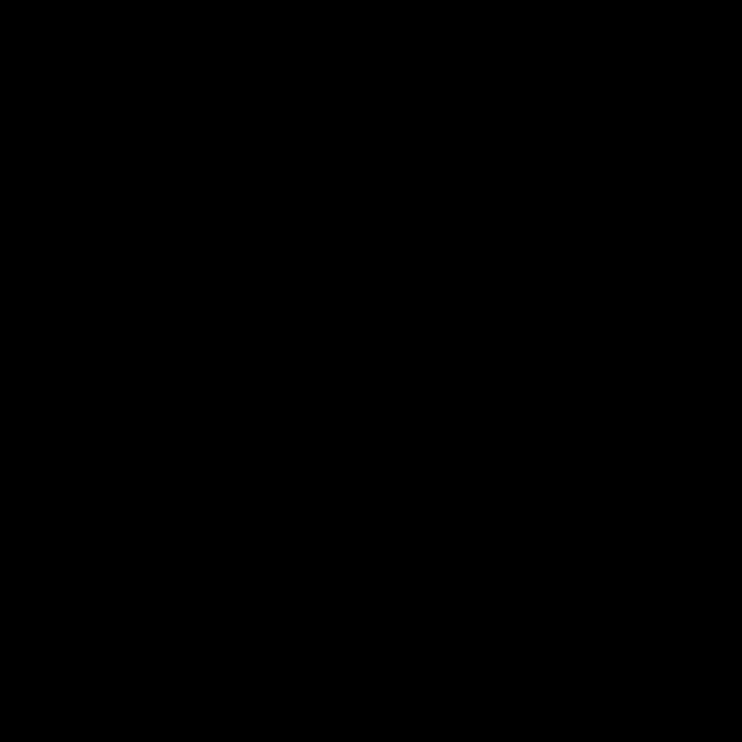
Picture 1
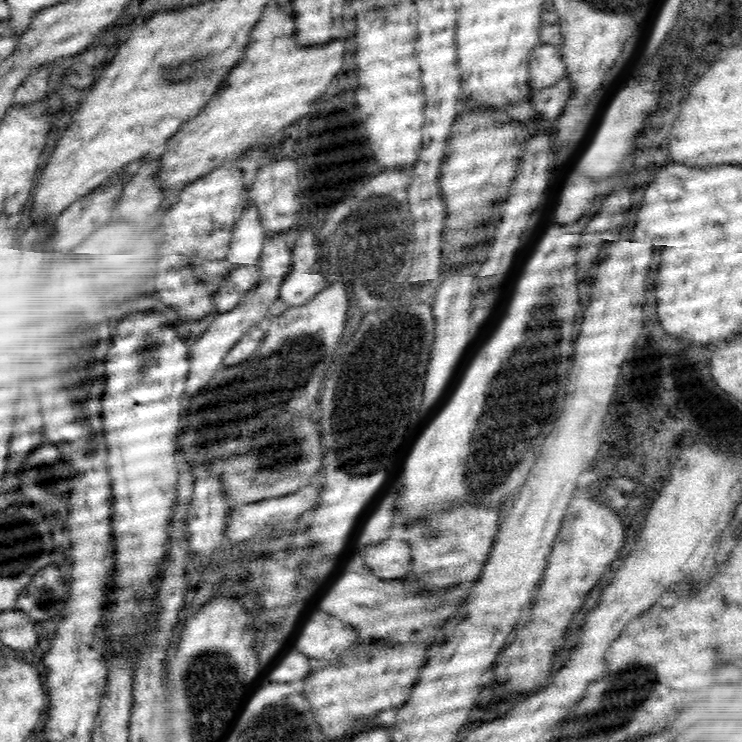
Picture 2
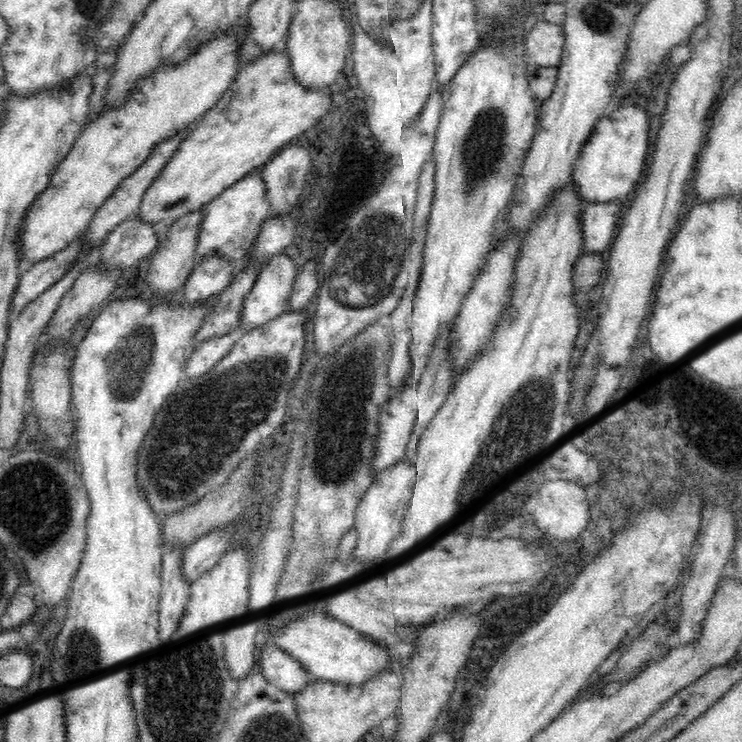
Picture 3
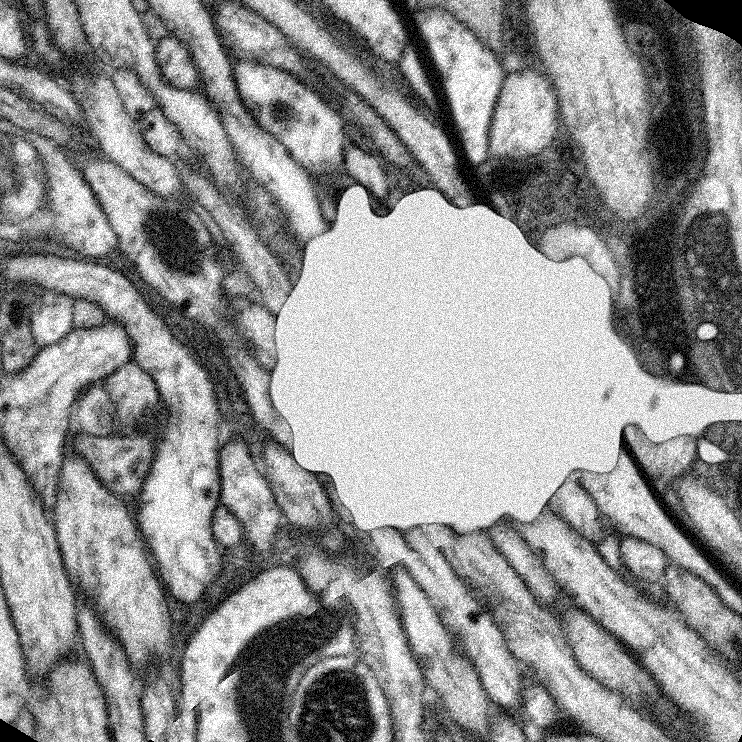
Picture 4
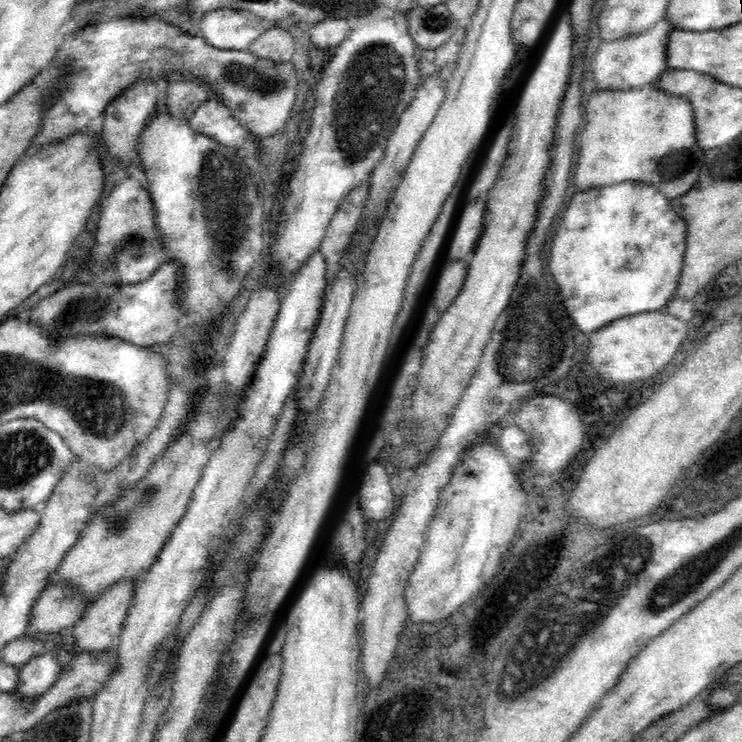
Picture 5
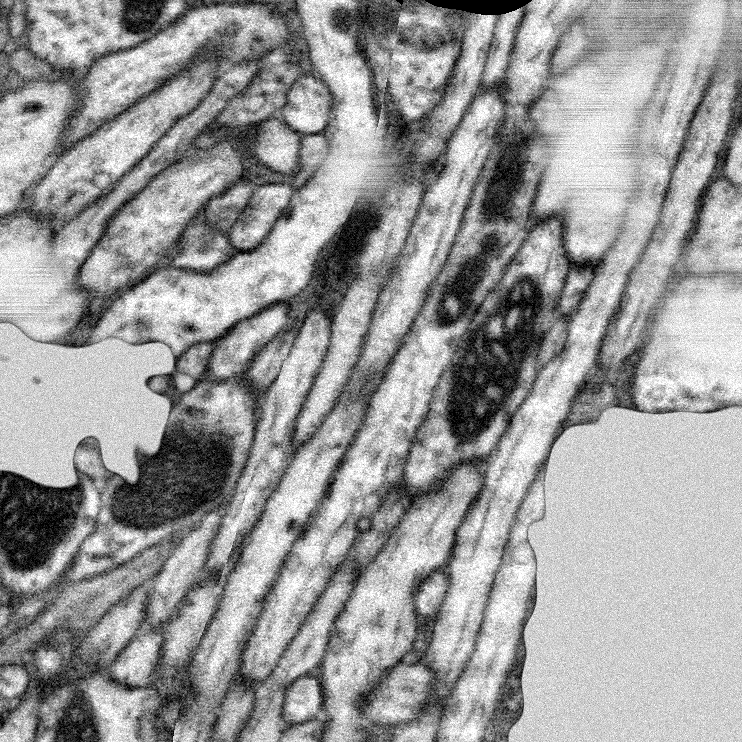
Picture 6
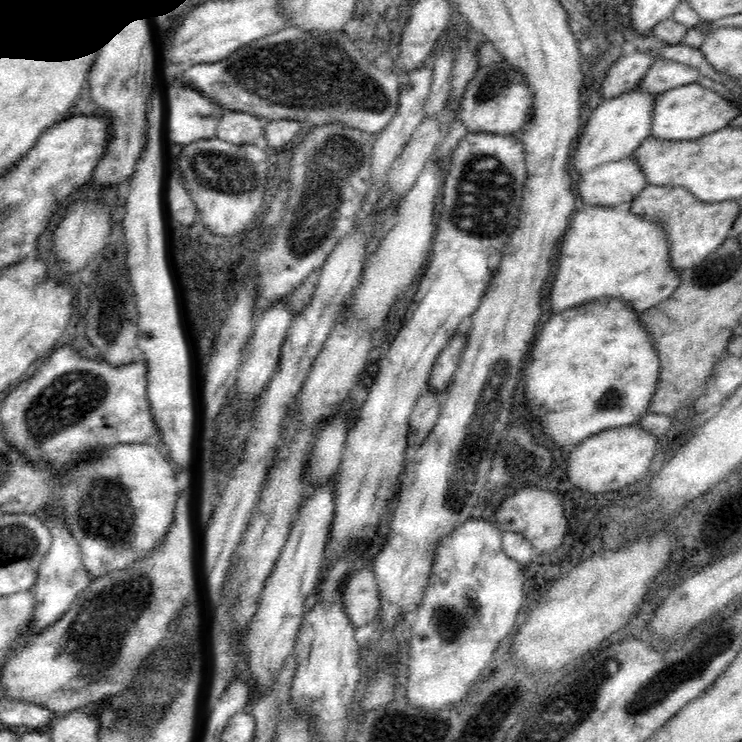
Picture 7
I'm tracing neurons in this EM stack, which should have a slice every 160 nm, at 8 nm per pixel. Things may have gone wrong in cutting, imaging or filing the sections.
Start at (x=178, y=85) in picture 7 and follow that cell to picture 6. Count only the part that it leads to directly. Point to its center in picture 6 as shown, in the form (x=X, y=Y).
(x=307, y=108)

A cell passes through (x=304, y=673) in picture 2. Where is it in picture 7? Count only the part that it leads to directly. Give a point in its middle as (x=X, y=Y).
(x=241, y=730)

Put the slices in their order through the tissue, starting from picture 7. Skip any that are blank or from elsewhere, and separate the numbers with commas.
7, 5, 4, 6, 3, 2

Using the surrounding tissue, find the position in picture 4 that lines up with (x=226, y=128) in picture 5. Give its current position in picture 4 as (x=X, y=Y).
(x=129, y=379)

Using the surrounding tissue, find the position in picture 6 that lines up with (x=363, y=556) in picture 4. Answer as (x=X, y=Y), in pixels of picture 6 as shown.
(x=208, y=484)

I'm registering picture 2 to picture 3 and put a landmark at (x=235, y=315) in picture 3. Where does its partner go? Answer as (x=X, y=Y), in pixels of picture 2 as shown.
(x=256, y=302)

